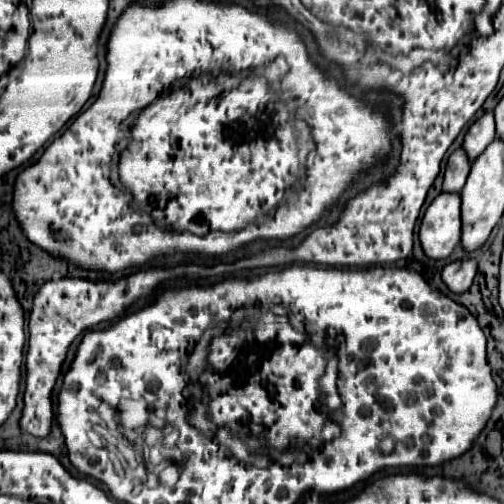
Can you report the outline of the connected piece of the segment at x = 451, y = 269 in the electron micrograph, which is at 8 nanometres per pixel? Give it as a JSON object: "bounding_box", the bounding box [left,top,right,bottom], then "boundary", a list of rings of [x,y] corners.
{"bounding_box":[441,257,477,293],"boundary":[[[467,257],[463,261],[453,261],[447,263],[441,271],[441,277],[445,281],[445,285],[453,291],[453,293],[463,293],[471,287],[473,279],[477,275],[477,259],[475,257]]]}

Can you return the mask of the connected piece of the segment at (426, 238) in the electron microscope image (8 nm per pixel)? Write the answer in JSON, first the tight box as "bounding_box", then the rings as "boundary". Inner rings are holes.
{"bounding_box":[419,193,461,259],"boundary":[[[441,193],[427,207],[421,221],[419,241],[431,259],[445,259],[461,241],[461,197]]]}

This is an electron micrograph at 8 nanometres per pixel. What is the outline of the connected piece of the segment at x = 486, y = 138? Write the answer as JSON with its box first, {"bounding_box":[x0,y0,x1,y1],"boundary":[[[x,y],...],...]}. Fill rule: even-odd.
{"bounding_box":[463,113,495,161],"boundary":[[[483,113],[467,131],[463,149],[469,153],[469,159],[473,161],[477,155],[485,151],[485,147],[495,139],[495,119],[493,113]]]}

